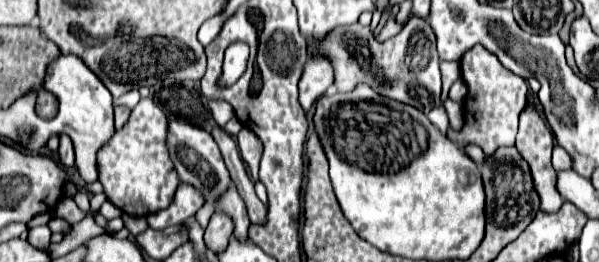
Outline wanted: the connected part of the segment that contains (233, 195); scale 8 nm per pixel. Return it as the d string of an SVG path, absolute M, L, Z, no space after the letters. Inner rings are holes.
M234 184L228 186L228 190L214 202L216 208L222 208L224 212L228 212L234 220L234 234L238 238L248 238L248 226L250 226L250 220L248 220L248 214L246 214L246 206L244 206L244 200L240 198L238 190Z

